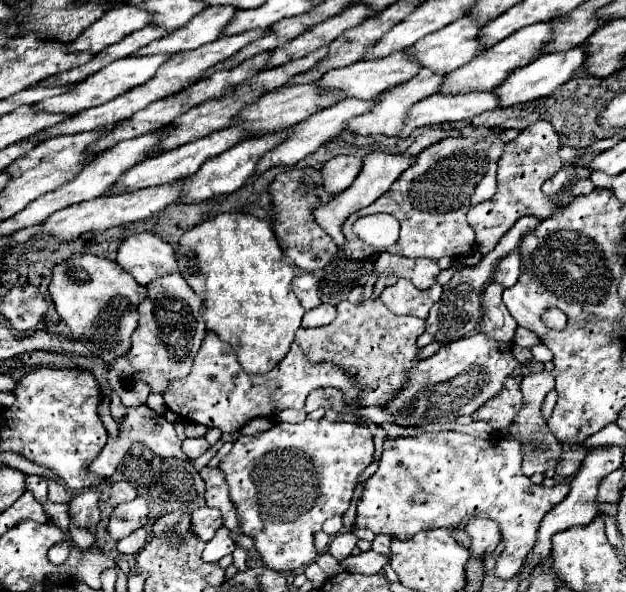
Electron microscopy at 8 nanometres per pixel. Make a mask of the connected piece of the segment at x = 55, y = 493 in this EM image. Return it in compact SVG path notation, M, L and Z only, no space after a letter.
M51 480L47 498L49 498L49 502L55 502L55 504L69 504L73 500L73 496L65 490L65 486L59 480Z

